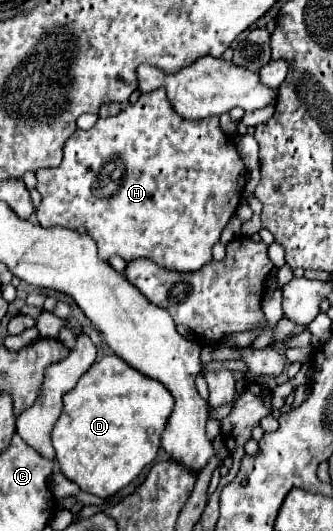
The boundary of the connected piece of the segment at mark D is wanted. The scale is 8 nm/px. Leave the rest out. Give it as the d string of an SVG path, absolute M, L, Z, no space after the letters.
M107 355L79 379L77 387L63 397L63 411L53 425L51 441L57 451L57 463L61 473L79 485L81 491L97 497L111 497L129 485L145 465L149 465L159 451L161 431L173 411L171 393L155 379L145 377L117 355Z

